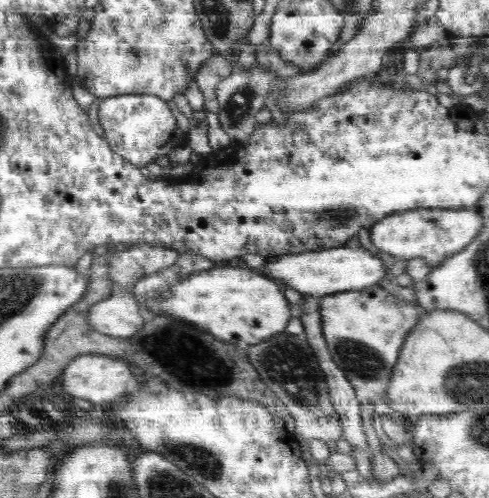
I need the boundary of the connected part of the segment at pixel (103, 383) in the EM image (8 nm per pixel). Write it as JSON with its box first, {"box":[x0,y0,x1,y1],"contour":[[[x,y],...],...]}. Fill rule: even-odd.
{"box":[61,354,133,404],"contour":[[[85,354],[67,362],[67,368],[61,372],[63,388],[73,397],[91,401],[93,404],[113,402],[126,395],[131,386],[133,372],[129,363],[117,357],[97,354]]]}

